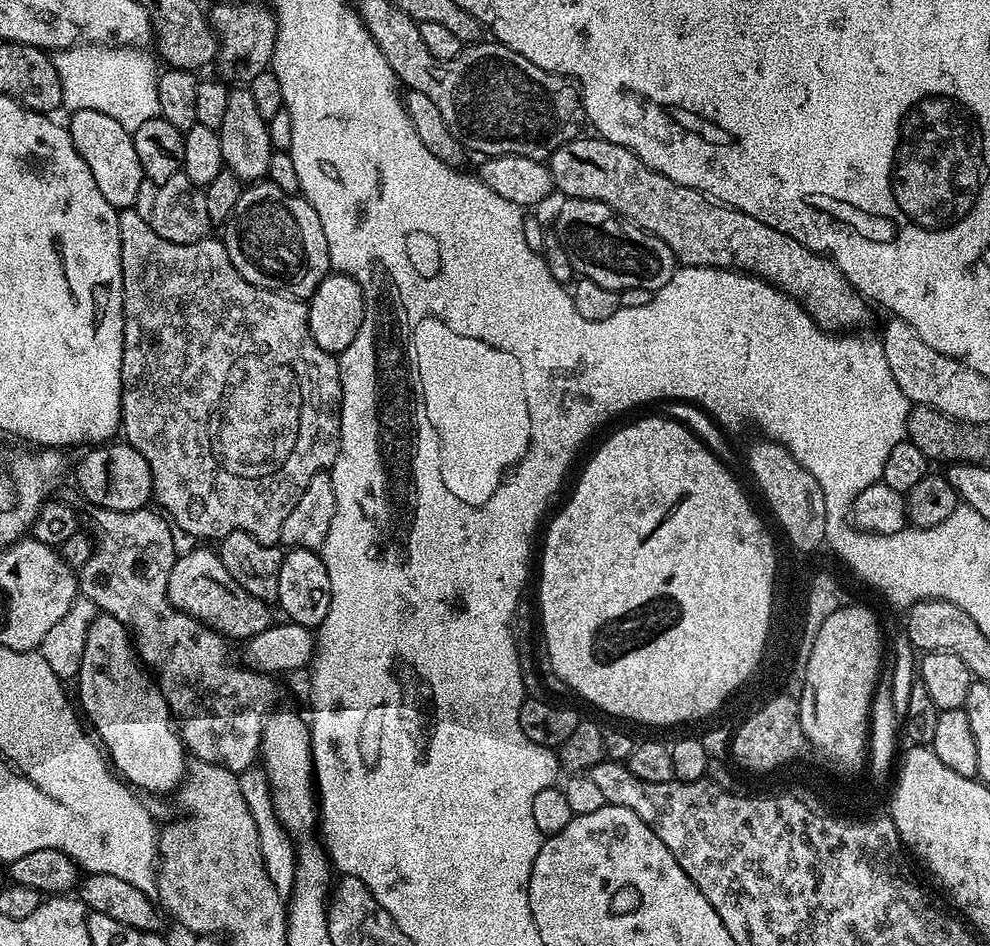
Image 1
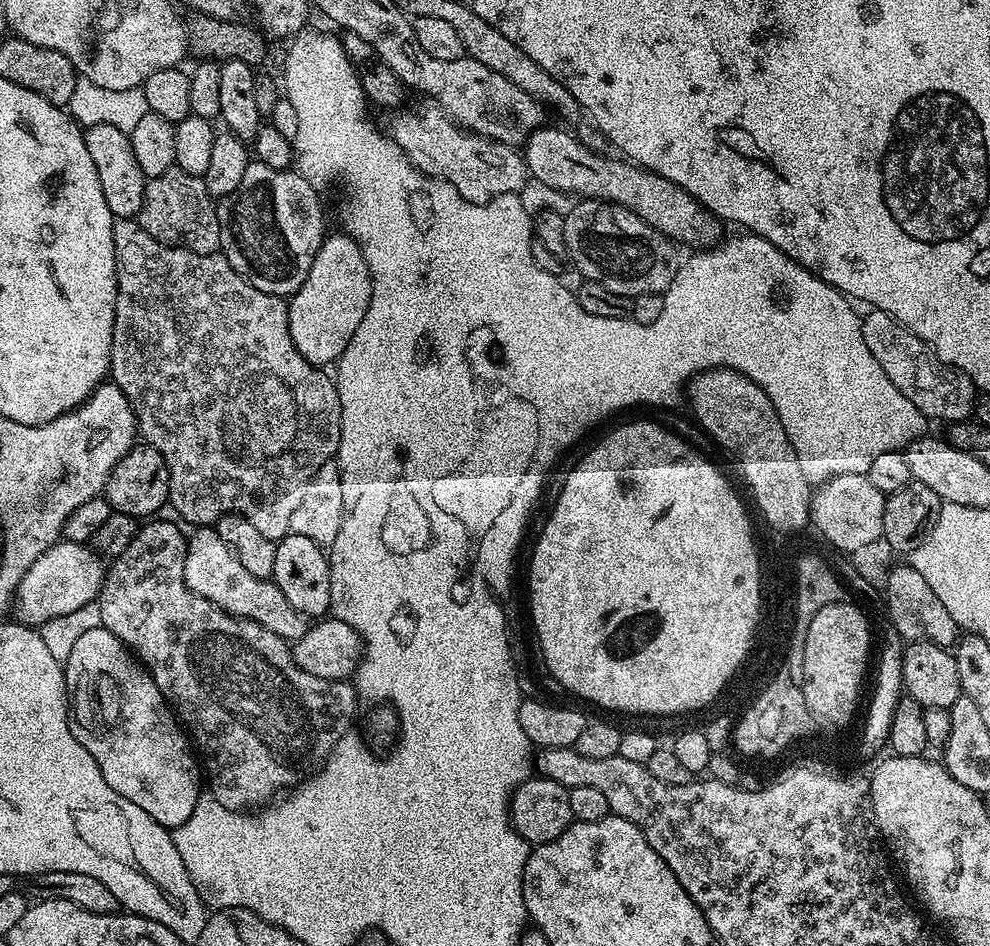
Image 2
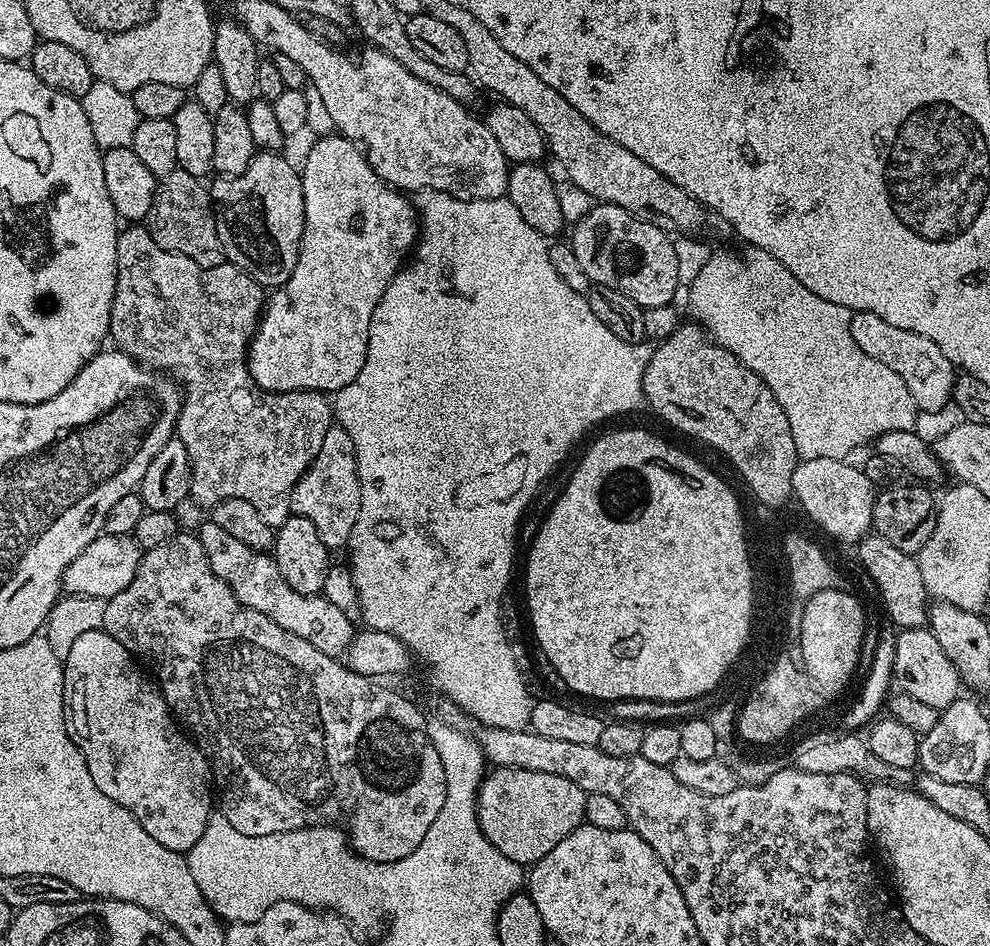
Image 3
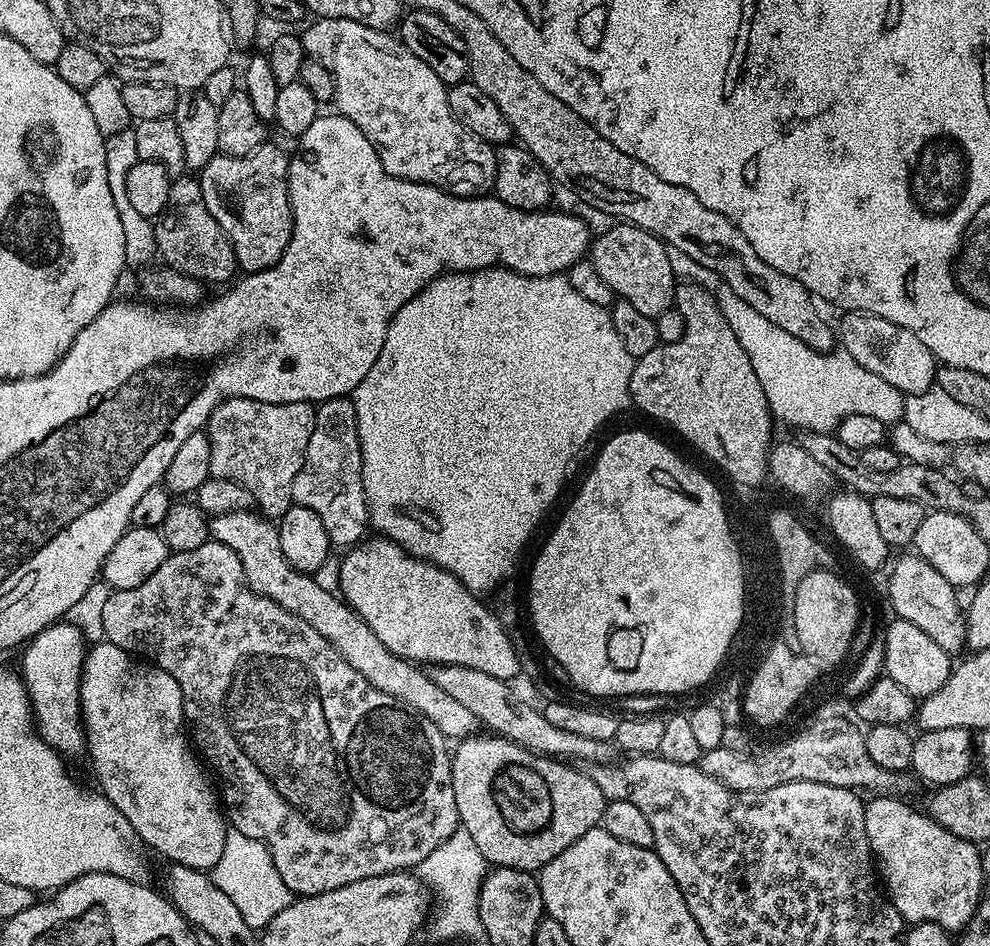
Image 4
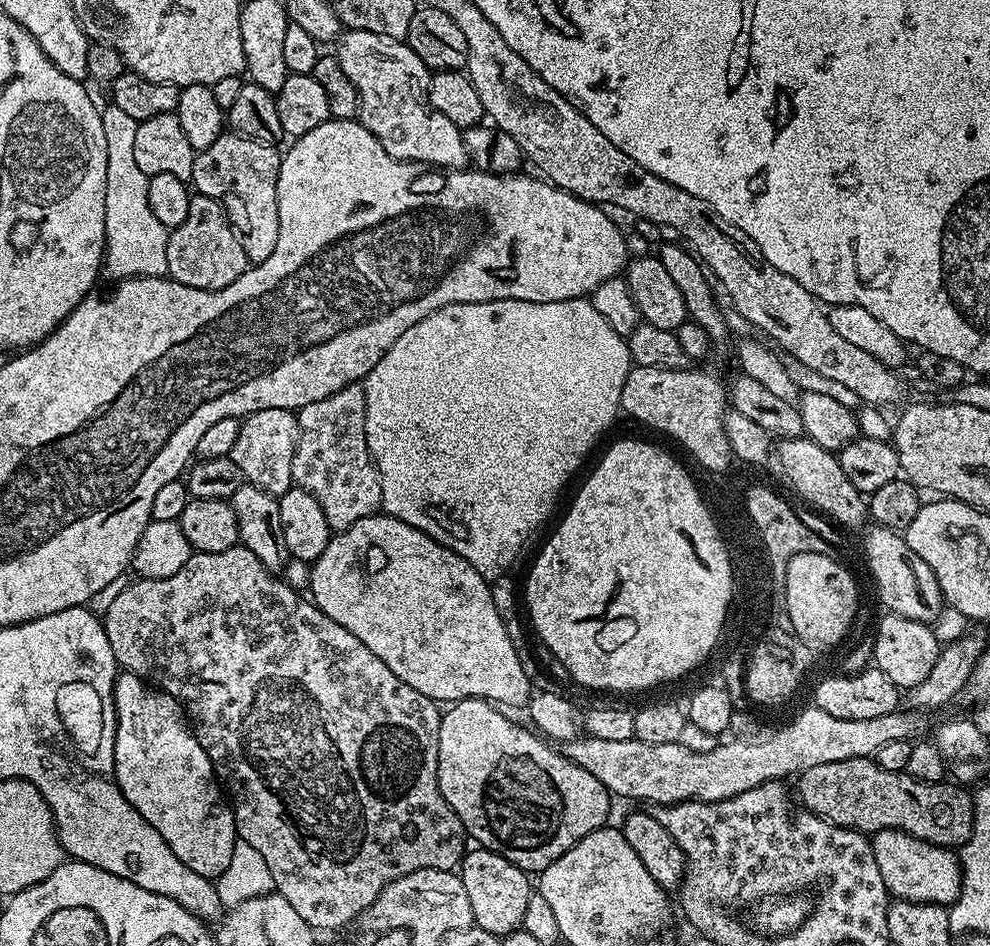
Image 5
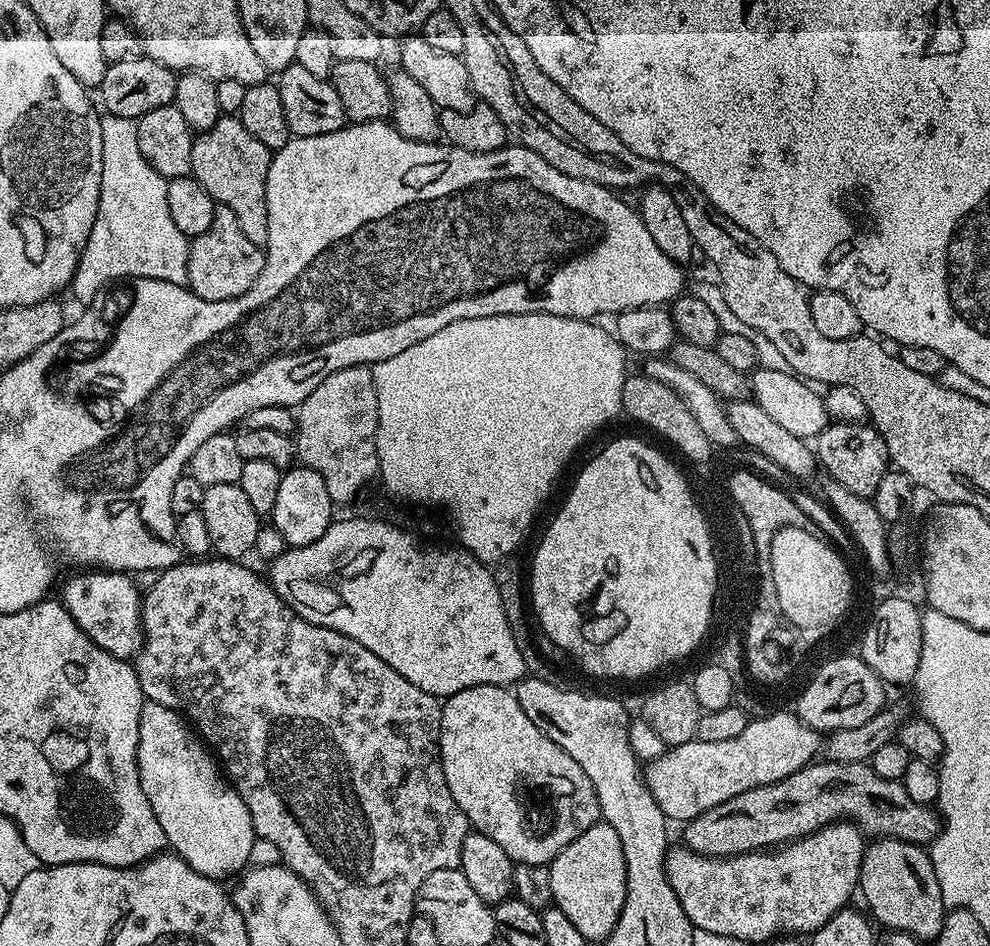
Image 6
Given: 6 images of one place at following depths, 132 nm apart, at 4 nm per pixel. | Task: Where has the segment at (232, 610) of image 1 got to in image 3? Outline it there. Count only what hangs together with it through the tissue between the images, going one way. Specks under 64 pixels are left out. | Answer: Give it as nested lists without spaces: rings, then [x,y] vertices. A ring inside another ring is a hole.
[[[211,518],[205,519],[205,524],[198,529],[198,535],[202,542],[202,550],[206,550],[210,570],[214,570],[214,574],[218,574],[218,578],[222,578],[222,582],[226,582],[230,590],[234,590],[234,598],[238,598],[242,606],[250,606],[250,610],[258,610],[258,614],[266,614],[270,622],[278,622],[282,630],[290,634],[298,634],[298,638],[306,638],[306,642],[322,650],[322,654],[340,658],[347,653],[348,643],[354,635],[352,620],[334,601],[327,600],[327,595],[303,596],[298,594],[298,590],[293,590],[286,582],[286,578],[282,578],[275,559],[268,552],[259,552],[246,546],[246,542],[238,542],[238,538],[231,536],[227,530],[222,530],[222,526],[218,526]]]

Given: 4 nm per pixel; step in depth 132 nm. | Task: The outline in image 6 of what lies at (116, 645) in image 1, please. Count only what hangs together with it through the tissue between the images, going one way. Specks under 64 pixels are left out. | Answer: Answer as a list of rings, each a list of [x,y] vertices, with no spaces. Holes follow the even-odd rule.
[[[153,700],[144,703],[142,706],[142,718],[138,722],[138,754],[136,755],[136,761],[138,762],[140,785],[146,794],[146,798],[150,798],[150,810],[154,810],[154,818],[158,818],[158,822],[162,825],[162,830],[168,839],[168,848],[175,855],[182,857],[194,870],[198,870],[198,874],[221,882],[227,881],[227,876],[234,875],[233,877],[235,877],[249,867],[250,848],[254,846],[254,842],[258,838],[254,830],[254,822],[250,818],[250,810],[246,810],[246,802],[242,802],[242,798],[236,793],[235,788],[222,775],[221,765],[214,759],[213,753],[205,747],[201,737],[193,731],[189,721],[181,713],[177,712],[175,708],[167,708]]]

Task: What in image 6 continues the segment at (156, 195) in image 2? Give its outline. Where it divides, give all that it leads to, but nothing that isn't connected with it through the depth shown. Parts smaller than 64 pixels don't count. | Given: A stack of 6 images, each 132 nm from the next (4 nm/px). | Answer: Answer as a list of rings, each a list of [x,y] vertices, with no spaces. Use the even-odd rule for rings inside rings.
[[[217,207],[210,226],[202,234],[191,237],[188,246],[188,282],[198,298],[206,302],[222,302],[238,298],[258,282],[258,274],[264,269],[265,249],[259,244],[250,242],[234,218],[234,210]]]

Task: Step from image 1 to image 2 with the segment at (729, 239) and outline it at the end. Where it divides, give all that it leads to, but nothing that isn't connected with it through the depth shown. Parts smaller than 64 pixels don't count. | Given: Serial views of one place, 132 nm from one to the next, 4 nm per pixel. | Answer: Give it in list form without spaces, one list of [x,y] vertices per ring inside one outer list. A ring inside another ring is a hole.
[[[560,128],[529,131],[522,145],[522,155],[529,177],[533,181],[537,180],[542,187],[549,188],[552,192],[569,192],[576,196],[572,198],[607,200],[609,204],[621,204],[677,245],[689,244],[692,250],[707,250],[721,239],[721,221],[692,199],[686,190],[662,178],[657,172],[650,172],[627,159],[611,160],[600,152],[591,152]]]

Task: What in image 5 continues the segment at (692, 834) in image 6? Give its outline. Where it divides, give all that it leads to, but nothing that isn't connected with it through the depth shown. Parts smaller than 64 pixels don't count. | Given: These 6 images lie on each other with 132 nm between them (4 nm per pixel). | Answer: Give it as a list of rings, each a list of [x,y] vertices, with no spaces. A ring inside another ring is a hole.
[[[850,758],[799,773],[800,800],[815,816],[865,834],[899,830],[941,846],[963,845],[972,835],[974,800],[955,783],[924,784],[907,771],[891,772],[872,758]]]

